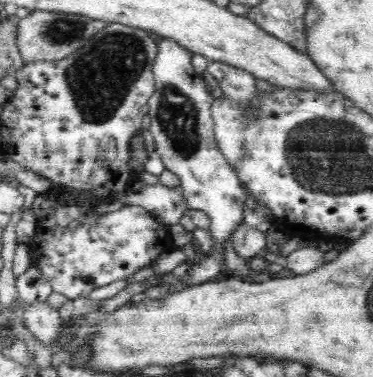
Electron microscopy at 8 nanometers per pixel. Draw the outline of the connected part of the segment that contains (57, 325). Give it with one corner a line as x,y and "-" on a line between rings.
48,302
27,305
22,317
25,327
46,346
63,333
64,324
58,309
53,309

